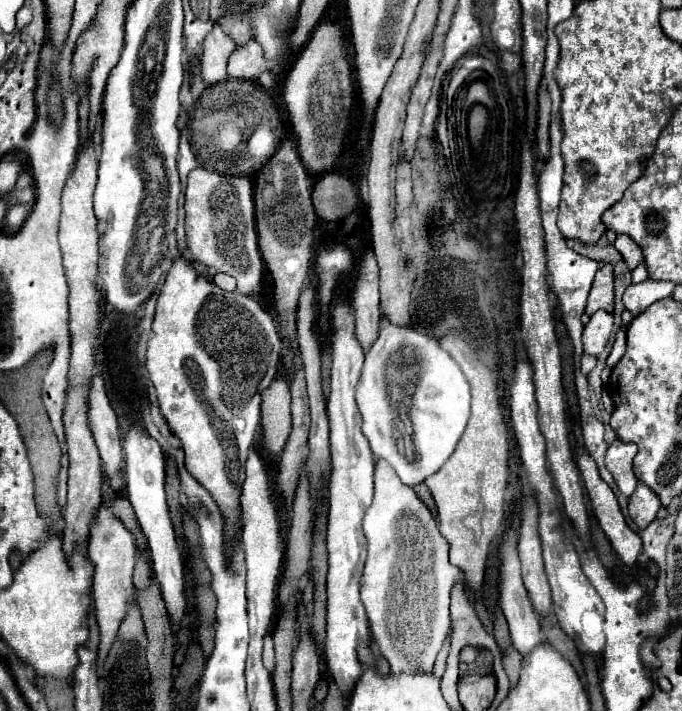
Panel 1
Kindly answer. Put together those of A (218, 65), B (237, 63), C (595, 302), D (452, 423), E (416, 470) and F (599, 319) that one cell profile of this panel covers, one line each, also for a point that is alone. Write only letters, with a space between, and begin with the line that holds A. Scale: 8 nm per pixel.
A
B
C
D E
F

